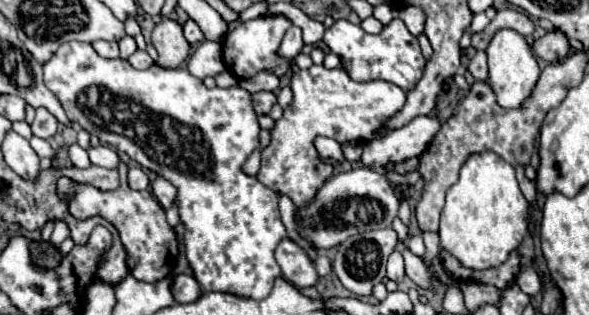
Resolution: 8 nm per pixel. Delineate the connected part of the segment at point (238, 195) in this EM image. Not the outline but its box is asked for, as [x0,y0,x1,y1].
[44,41,286,299]

